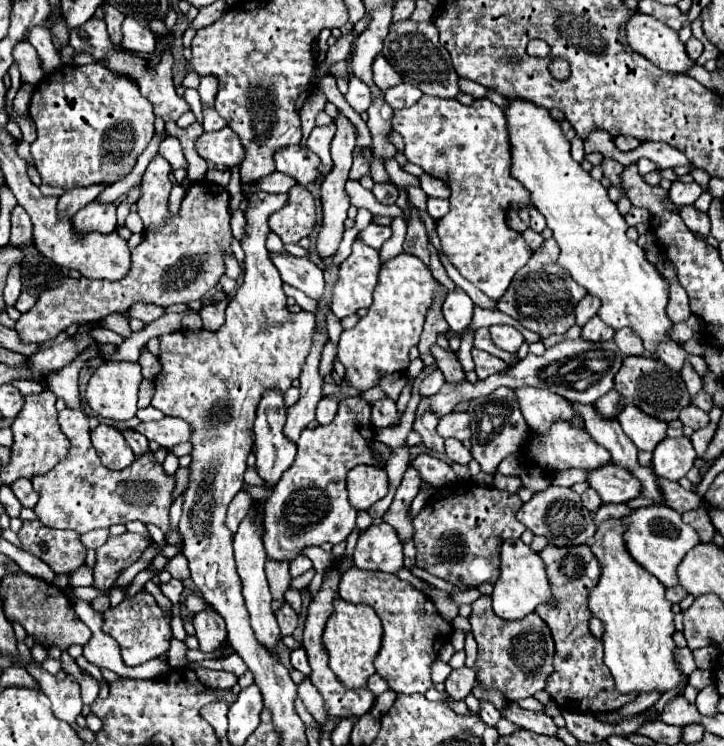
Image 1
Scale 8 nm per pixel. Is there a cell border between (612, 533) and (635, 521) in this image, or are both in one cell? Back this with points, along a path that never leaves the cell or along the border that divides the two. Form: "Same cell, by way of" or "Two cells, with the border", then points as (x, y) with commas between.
Two cells, with the border (621, 519), (624, 525), (624, 548), (627, 548), (628, 556), (635, 560), (636, 564), (641, 565), (643, 569), (651, 573), (651, 575)

